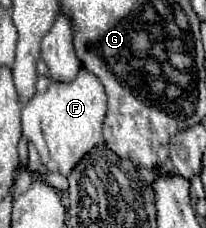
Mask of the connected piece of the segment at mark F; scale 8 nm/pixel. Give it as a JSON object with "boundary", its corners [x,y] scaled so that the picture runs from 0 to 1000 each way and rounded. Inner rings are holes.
{"boundary":[[[393,285],[354,355],[248,355],[218,408],[180,408],[112,461],[112,592],[180,645],[238,750],[335,768],[413,662],[500,627],[500,522],[519,496],[519,408],[490,355]]]}

